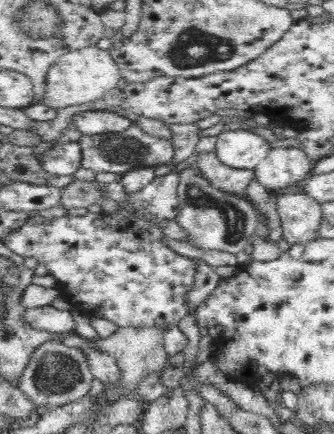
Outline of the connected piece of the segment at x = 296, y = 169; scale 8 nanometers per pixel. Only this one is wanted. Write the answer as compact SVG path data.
M298 147L272 148L253 169L255 180L267 190L291 187L311 174L313 163Z

